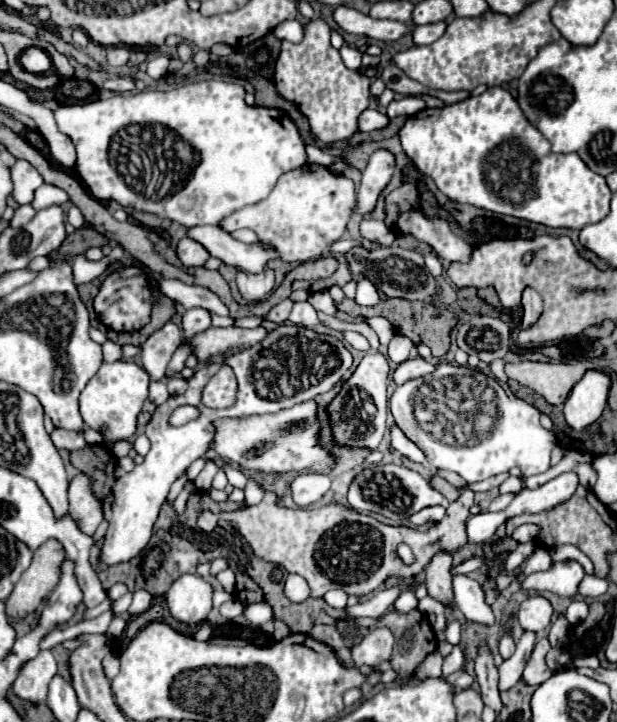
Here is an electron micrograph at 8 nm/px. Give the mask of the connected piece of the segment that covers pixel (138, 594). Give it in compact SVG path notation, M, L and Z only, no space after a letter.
M135 591L133 593L133 603L131 603L131 607L129 607L129 613L131 613L131 617L137 617L137 615L141 615L143 611L147 611L151 607L151 595L147 593L147 591Z

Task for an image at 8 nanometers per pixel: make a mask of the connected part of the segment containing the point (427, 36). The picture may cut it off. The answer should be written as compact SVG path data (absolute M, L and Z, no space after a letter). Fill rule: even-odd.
M439 21L439 23L433 23L433 25L421 25L413 31L413 41L415 45L429 45L433 41L437 41L447 29L447 23L445 21Z

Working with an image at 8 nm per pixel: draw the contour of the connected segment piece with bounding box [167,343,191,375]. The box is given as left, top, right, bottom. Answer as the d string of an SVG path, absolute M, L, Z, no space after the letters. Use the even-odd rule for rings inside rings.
M181 343L181 345L179 345L179 349L173 353L173 357L171 357L171 361L169 361L169 365L167 365L169 375L179 375L179 373L181 373L181 369L183 369L185 359L189 357L189 353L191 353L189 343Z

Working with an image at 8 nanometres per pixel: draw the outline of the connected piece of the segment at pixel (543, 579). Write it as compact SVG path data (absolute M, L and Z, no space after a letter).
M563 561L563 563L555 563L549 571L527 575L521 581L521 589L551 591L559 597L573 597L577 595L577 587L583 577L585 571L577 561Z

